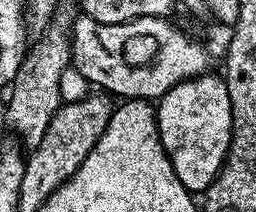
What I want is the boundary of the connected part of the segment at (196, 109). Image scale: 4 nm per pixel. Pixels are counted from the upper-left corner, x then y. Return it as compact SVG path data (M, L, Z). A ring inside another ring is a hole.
M211 76L192 77L190 81L182 81L157 101L159 138L163 144L163 150L173 163L173 171L177 171L177 179L181 179L183 186L192 195L206 194L207 188L215 182L215 176L221 171L231 138L231 104L227 83L222 76Z

